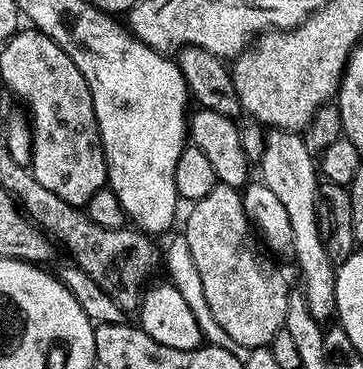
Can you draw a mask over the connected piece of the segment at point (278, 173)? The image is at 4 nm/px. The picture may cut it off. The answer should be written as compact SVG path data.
M271 129L267 131L265 153L261 164L261 182L269 185L277 193L281 205L289 212L289 222L293 224L293 245L295 246L294 262L299 262L299 271L303 274L301 293L309 305L309 313L320 321L336 314L335 310L335 273L336 268L327 256L327 245L324 232L319 231L321 223L321 200L318 190L321 186L317 174L317 163L309 149L305 149L302 134L293 131Z

